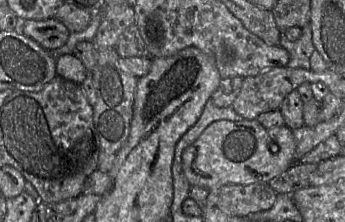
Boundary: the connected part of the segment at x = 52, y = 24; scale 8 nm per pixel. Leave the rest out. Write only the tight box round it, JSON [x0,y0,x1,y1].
[20,18,70,51]

